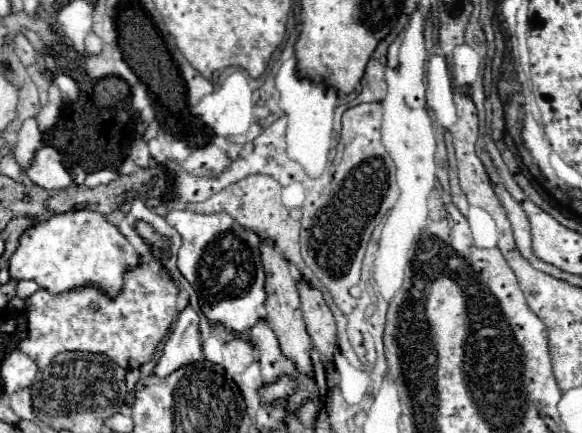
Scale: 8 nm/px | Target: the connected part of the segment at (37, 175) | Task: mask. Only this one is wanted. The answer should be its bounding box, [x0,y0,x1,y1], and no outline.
[24,145,72,189]

